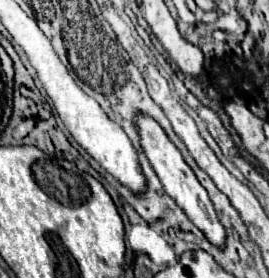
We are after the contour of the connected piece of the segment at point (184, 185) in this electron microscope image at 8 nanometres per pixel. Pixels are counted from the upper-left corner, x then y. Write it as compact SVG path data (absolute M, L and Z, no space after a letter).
M138 116L136 120L138 124L138 132L140 132L140 140L142 140L142 148L152 164L152 168L156 170L166 194L184 210L184 214L190 218L190 222L202 230L202 234L218 248L224 248L226 244L226 230L222 226L222 222L218 220L216 216L216 210L212 206L212 200L208 198L208 192L202 188L202 184L196 180L194 172L190 170L190 166L184 162L180 150L170 142L170 138L164 134L164 130L154 122L150 120L150 116Z

